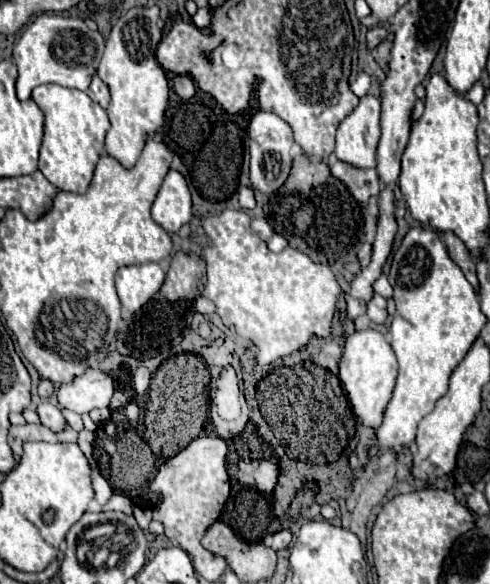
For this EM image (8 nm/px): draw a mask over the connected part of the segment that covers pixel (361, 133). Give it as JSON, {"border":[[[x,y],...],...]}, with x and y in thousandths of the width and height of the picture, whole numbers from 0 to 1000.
{"border":[[[761,161],[733,168],[733,178],[704,199],[688,223],[684,264],[700,277],[737,288],[765,288],[765,257],[778,233],[778,178]]]}

